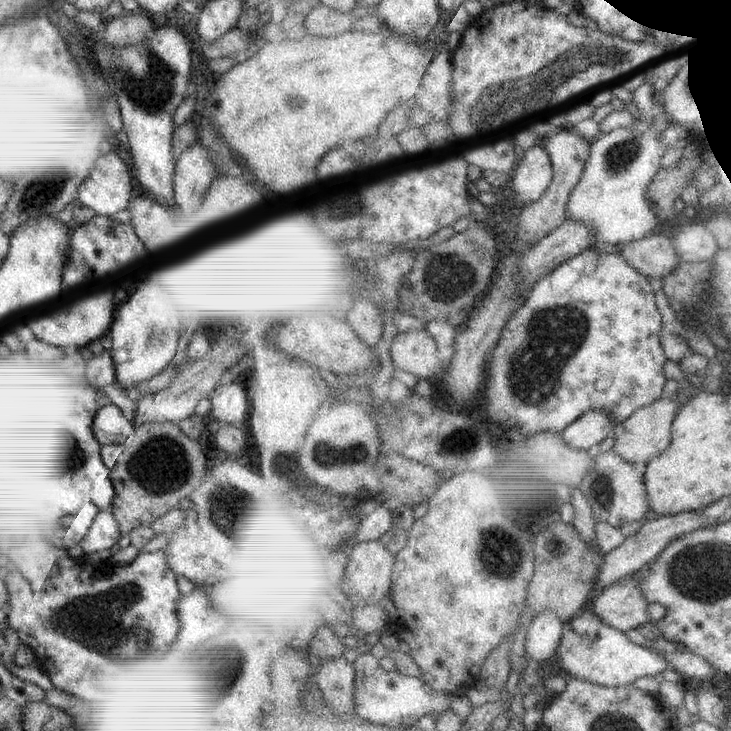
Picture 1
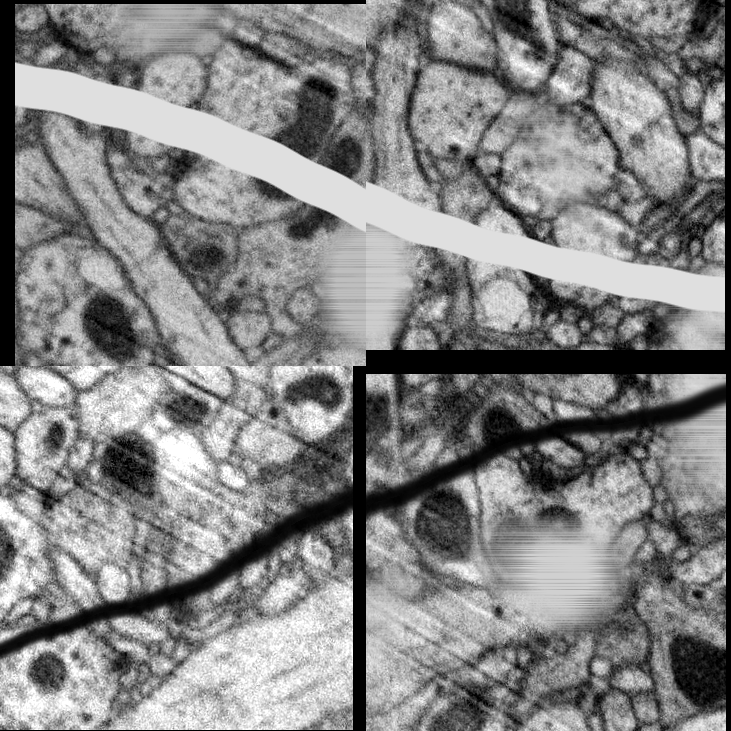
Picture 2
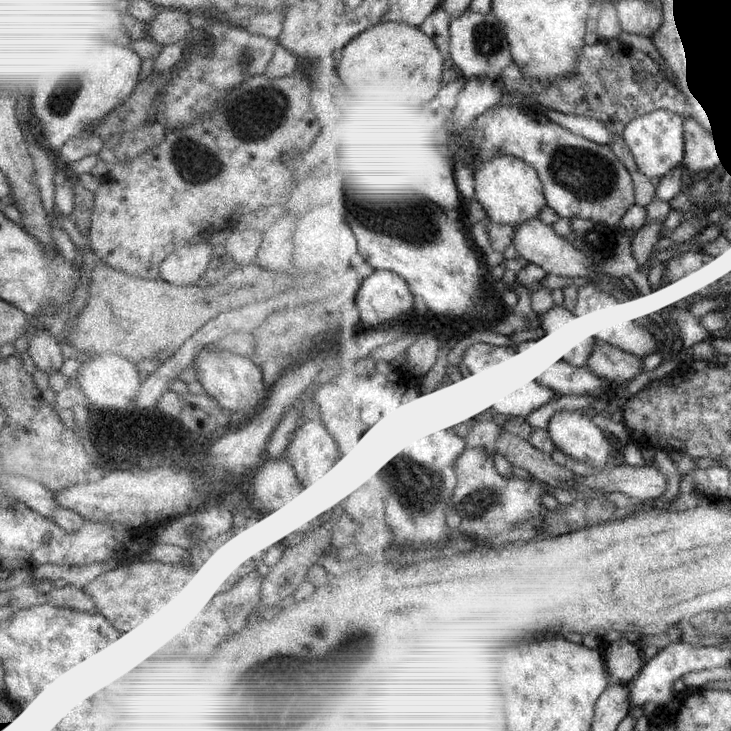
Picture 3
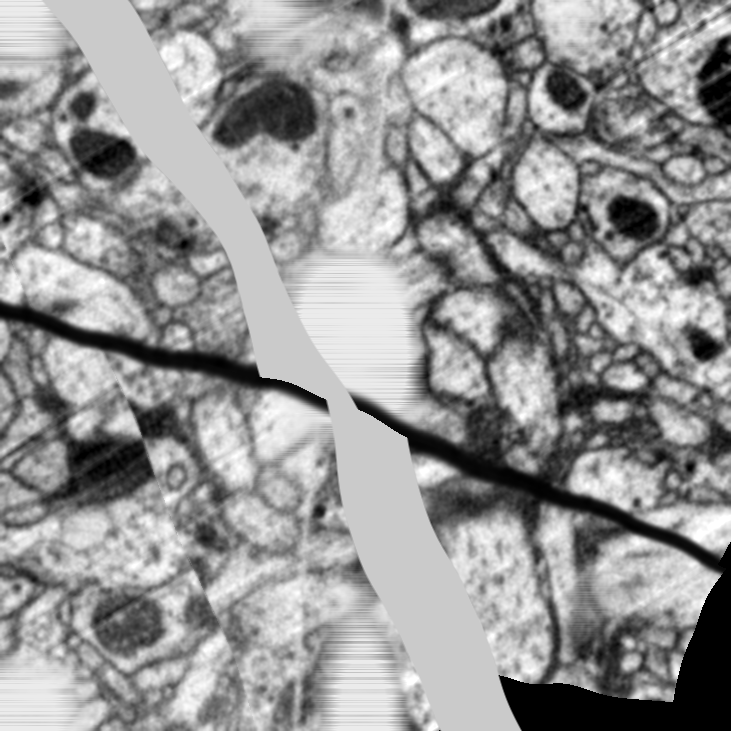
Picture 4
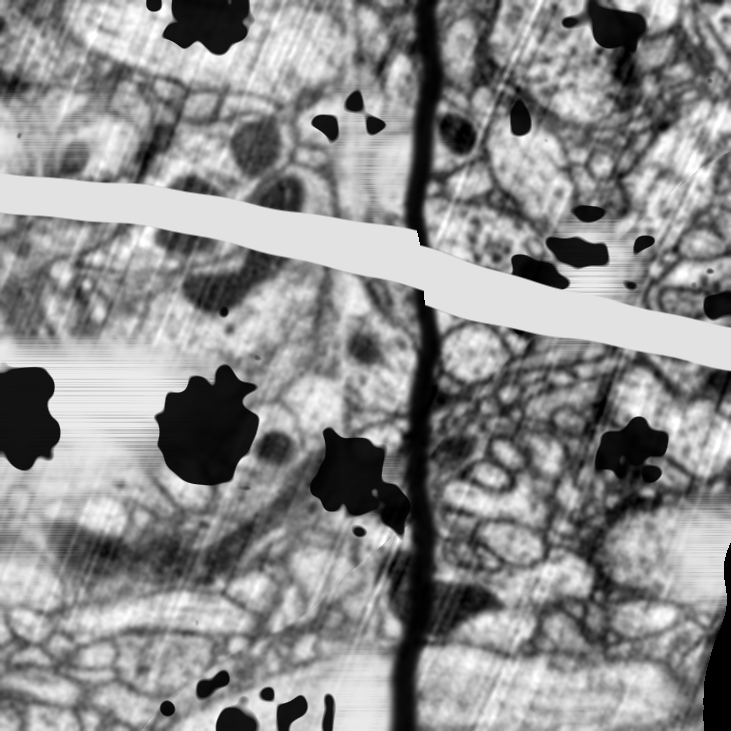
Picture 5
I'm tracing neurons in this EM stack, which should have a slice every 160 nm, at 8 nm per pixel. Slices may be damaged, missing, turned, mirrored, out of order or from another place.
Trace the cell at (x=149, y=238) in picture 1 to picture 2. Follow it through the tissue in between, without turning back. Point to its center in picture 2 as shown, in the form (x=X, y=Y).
(x=501, y=134)

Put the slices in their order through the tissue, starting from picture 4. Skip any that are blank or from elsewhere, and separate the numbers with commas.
4, 3, 5, 2, 1

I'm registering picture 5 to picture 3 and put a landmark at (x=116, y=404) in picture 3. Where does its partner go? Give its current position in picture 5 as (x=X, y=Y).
(x=86, y=530)

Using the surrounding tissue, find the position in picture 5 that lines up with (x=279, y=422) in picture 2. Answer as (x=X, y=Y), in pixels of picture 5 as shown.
(x=223, y=493)

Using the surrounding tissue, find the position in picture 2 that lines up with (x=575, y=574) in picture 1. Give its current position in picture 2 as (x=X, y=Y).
(x=88, y=544)

